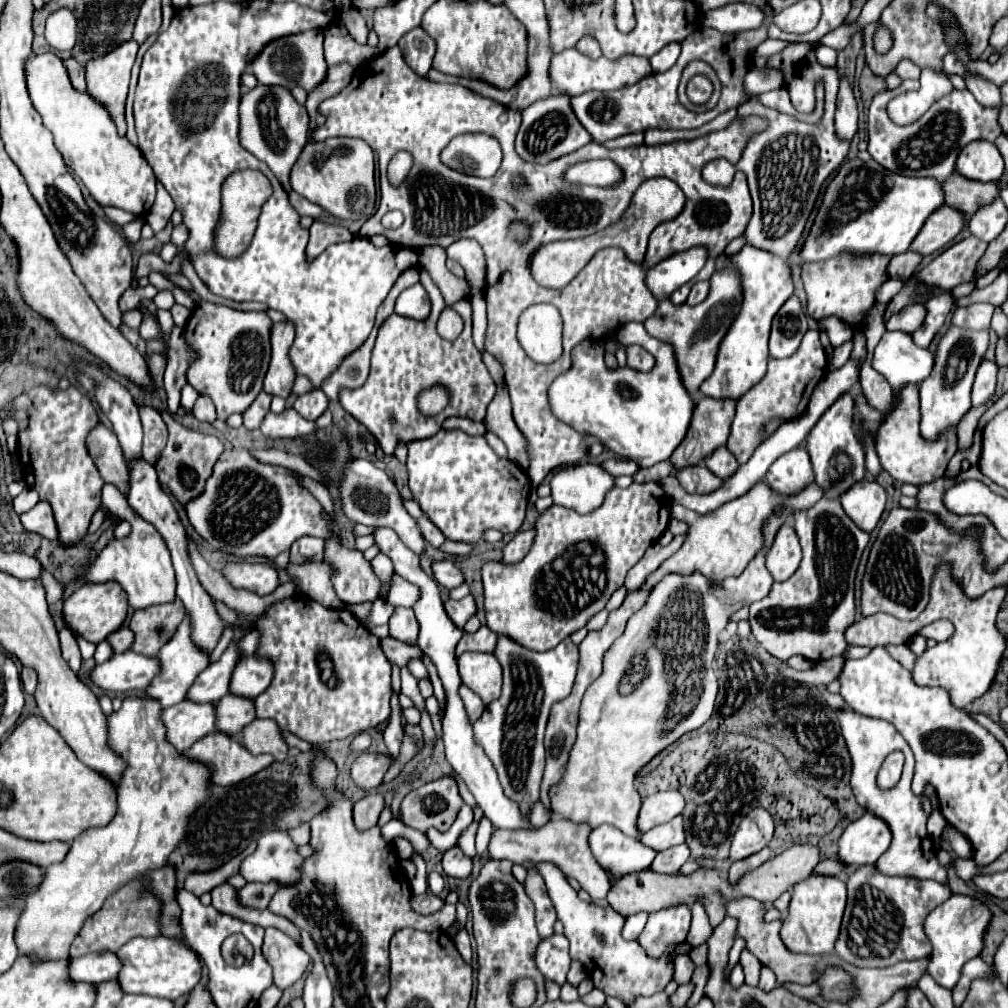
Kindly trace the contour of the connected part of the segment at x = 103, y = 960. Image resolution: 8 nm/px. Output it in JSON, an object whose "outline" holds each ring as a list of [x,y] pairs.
{"outline":[[[89,953],[79,959],[71,959],[71,979],[73,981],[89,981],[103,983],[117,979],[121,971],[121,963],[115,953]]]}

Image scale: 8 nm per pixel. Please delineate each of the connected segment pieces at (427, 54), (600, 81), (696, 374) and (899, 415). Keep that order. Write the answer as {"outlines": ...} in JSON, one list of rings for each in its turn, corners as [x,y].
{"outlines":[[[[415,27],[407,35],[403,35],[403,39],[399,41],[399,47],[403,51],[407,65],[415,73],[427,75],[435,57],[435,41],[421,27]]],[[[567,49],[567,51],[559,53],[559,55],[555,55],[551,59],[551,67],[549,67],[549,75],[551,75],[555,91],[569,93],[573,97],[581,95],[585,91],[591,91],[591,89],[615,91],[619,87],[633,85],[633,83],[641,81],[649,73],[651,73],[651,65],[649,65],[649,59],[645,59],[645,57],[625,55],[625,57],[619,57],[617,61],[609,61],[607,57],[599,57],[599,59],[593,61],[593,59],[577,53],[577,49]]],[[[669,257],[669,259],[661,261],[661,265],[653,267],[647,275],[647,281],[649,281],[647,283],[649,289],[659,299],[659,309],[643,325],[649,335],[653,335],[661,341],[673,343],[683,385],[689,393],[695,393],[701,387],[701,381],[705,381],[705,377],[709,377],[709,373],[713,373],[713,365],[717,361],[717,349],[721,345],[721,339],[729,331],[729,325],[731,325],[737,309],[741,309],[741,281],[737,281],[737,273],[733,273],[733,265],[725,265],[725,269],[721,269],[721,273],[713,273],[707,299],[695,307],[687,307],[687,305],[677,307],[667,301],[669,291],[673,291],[673,257]]],[[[907,385],[901,397],[903,397],[903,405],[895,409],[879,429],[877,455],[879,455],[883,469],[893,479],[921,487],[929,481],[935,481],[937,477],[945,473],[949,459],[957,451],[957,437],[955,437],[955,429],[949,429],[937,441],[925,441],[919,433],[919,389],[917,385]]]]}

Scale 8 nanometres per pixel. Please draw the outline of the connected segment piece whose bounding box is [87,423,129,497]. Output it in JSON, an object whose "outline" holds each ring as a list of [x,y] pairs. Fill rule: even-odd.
{"outline":[[[99,423],[91,431],[87,447],[105,483],[113,483],[125,497],[129,497],[129,477],[117,435]]]}

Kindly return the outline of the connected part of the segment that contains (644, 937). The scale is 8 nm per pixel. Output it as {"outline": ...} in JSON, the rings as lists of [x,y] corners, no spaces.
{"outline":[[[687,905],[649,913],[649,921],[641,931],[641,935],[637,937],[637,941],[647,949],[651,957],[661,957],[669,945],[685,941],[689,923],[691,923],[691,911]]]}

